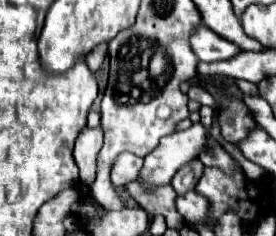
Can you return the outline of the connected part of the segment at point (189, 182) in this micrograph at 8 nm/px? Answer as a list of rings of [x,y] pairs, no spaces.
[[[192,160],[190,164],[182,166],[176,172],[176,176],[172,178],[172,188],[176,190],[176,194],[182,196],[182,194],[194,190],[194,186],[198,184],[202,172],[204,172],[204,164],[200,164],[200,160]]]

